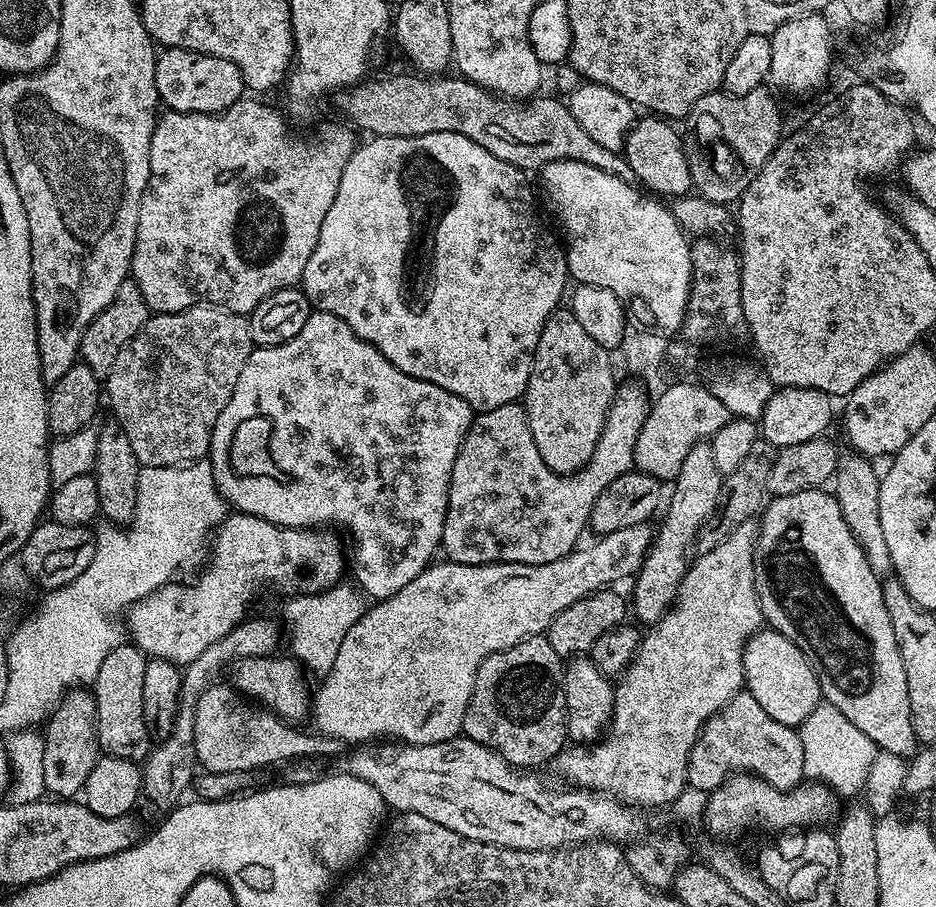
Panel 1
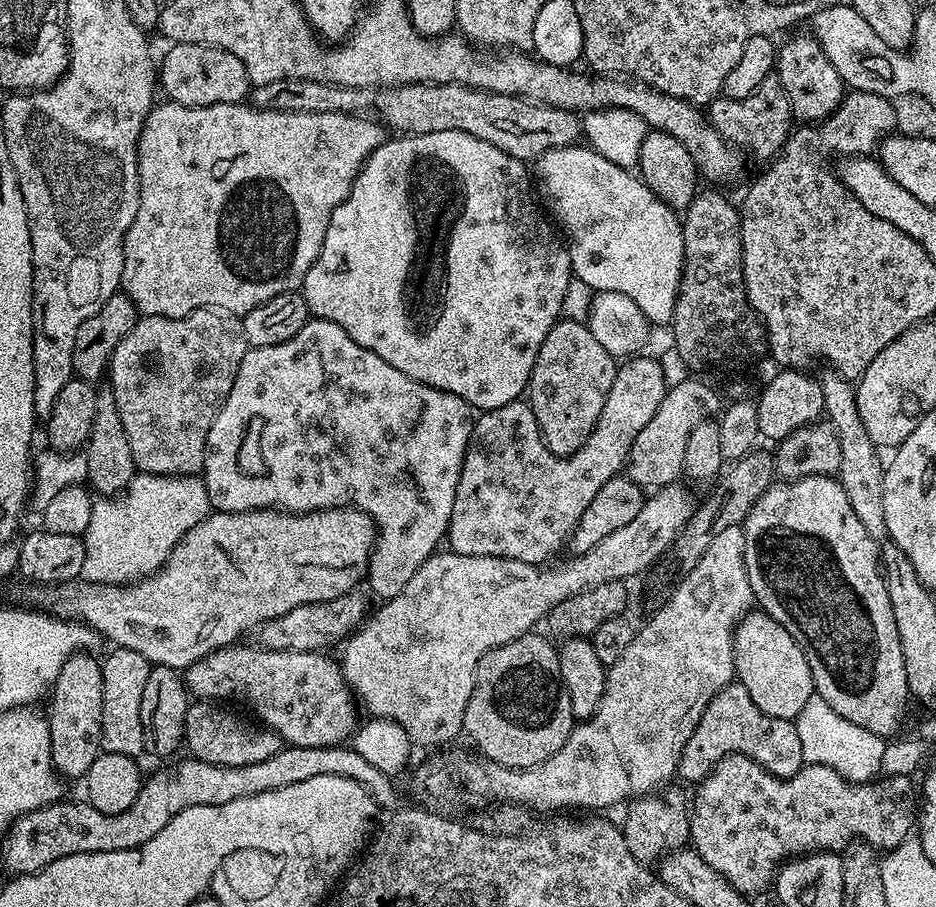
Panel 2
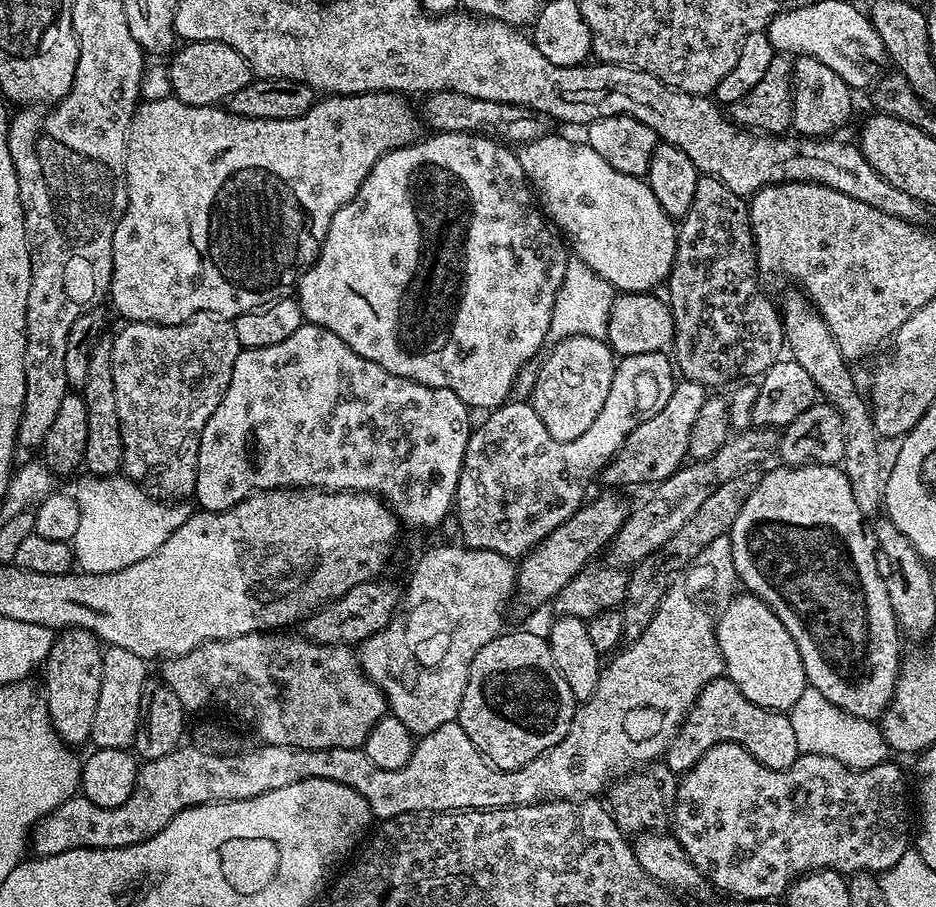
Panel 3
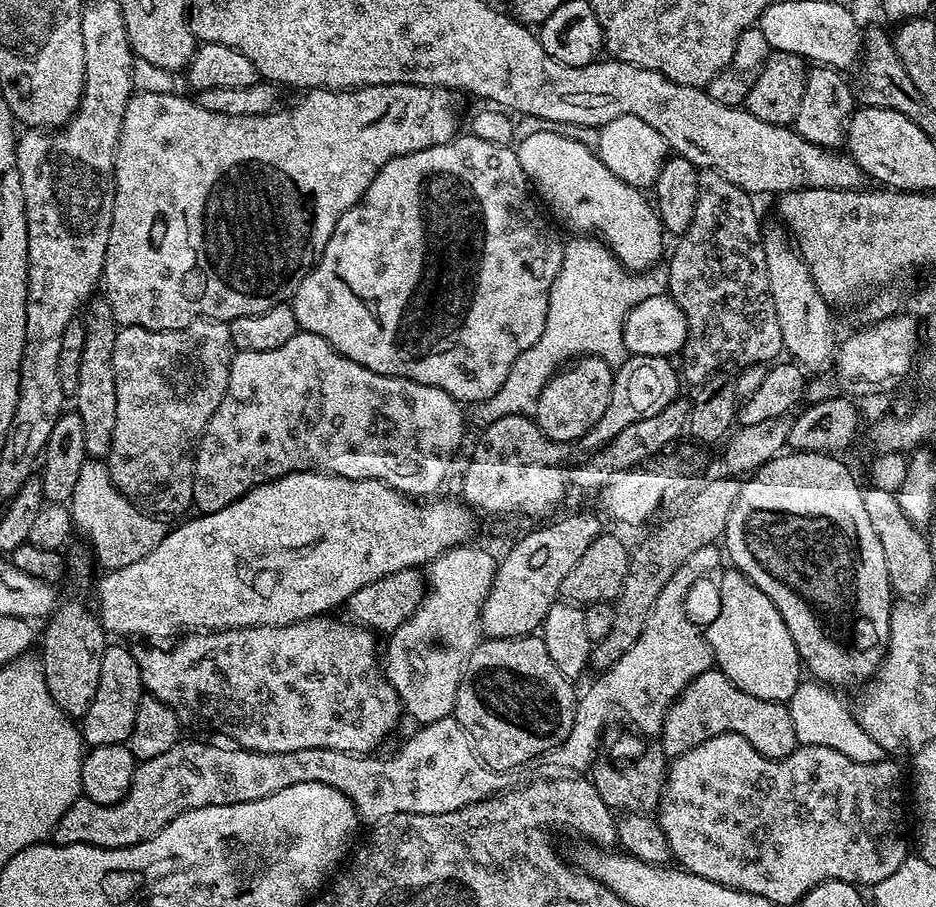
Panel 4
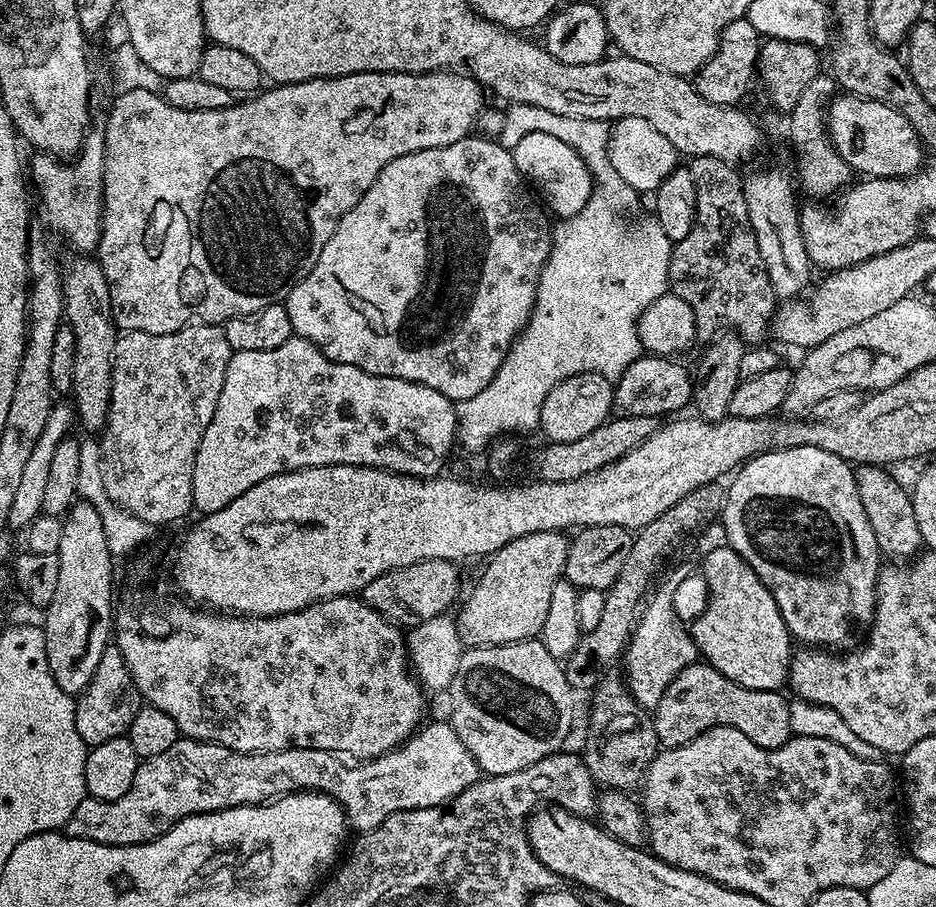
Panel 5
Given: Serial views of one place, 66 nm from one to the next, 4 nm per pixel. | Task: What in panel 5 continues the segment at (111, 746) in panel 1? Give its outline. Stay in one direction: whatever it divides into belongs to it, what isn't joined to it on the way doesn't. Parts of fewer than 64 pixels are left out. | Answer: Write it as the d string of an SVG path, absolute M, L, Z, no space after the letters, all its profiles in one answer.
M114 646L102 650L102 658L98 661L94 676L90 678L84 691L75 697L75 701L78 734L82 734L85 744L91 746L110 742L110 738L118 738L127 733L130 722L134 722L134 714L138 714L142 706L142 697L134 686L126 658L122 658L122 650Z

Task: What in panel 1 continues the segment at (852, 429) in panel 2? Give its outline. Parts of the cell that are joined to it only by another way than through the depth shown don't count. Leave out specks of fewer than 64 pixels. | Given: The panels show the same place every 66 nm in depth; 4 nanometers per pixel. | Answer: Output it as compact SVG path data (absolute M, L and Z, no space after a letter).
M851 450L841 455L840 463L836 465L834 477L834 495L838 506L842 510L842 516L846 518L846 524L858 538L862 550L866 554L866 560L870 562L870 568L874 574L884 578L893 571L890 550L886 547L886 533L882 531L882 518L878 514L878 494L880 493L881 473L871 459L865 458Z

